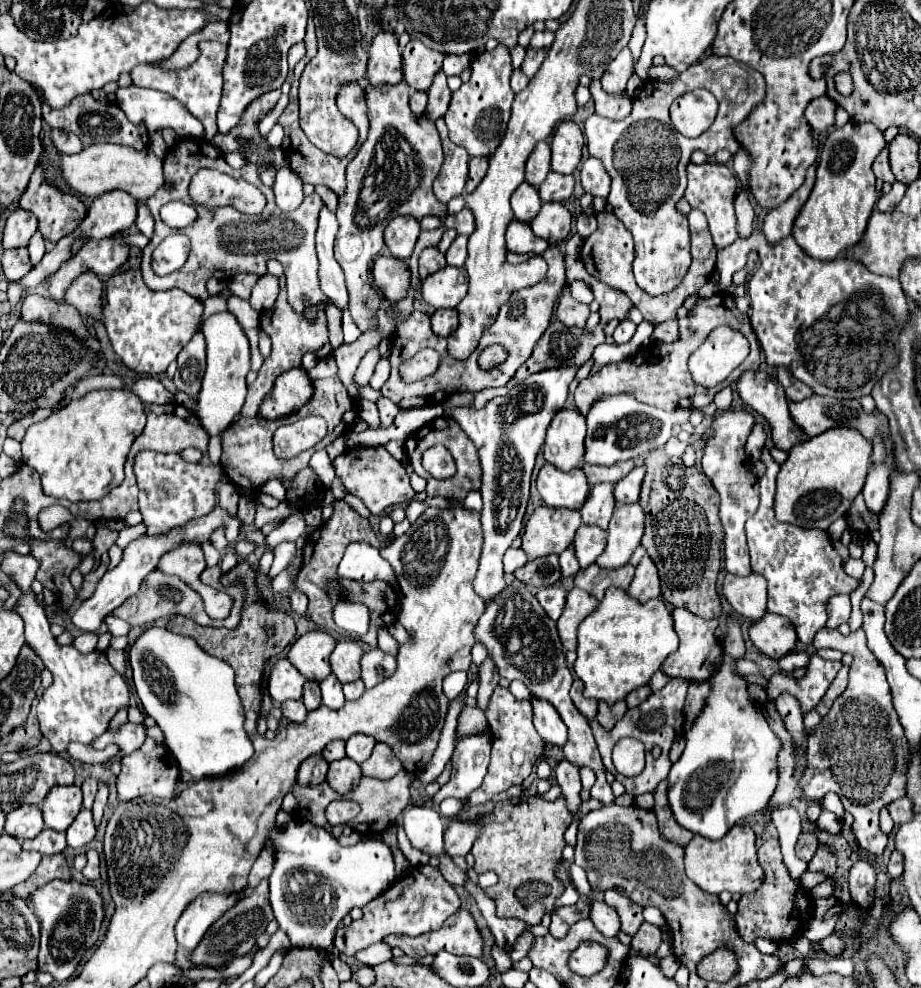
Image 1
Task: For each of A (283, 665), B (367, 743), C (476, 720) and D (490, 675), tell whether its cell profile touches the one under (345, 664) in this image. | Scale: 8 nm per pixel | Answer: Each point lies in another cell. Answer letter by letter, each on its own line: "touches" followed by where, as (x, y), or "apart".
A: apart
B: apart
C: apart
D: apart

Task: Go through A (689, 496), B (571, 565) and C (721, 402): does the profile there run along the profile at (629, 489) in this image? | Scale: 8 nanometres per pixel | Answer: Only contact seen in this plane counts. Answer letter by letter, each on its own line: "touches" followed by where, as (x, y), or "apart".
A: touches (642, 481)
B: apart
C: apart

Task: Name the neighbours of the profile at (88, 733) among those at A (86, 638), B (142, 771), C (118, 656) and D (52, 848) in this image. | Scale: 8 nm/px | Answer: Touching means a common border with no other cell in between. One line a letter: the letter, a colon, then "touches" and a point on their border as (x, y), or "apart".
A: touches (82, 652)
B: apart
C: touches (112, 664)
D: apart

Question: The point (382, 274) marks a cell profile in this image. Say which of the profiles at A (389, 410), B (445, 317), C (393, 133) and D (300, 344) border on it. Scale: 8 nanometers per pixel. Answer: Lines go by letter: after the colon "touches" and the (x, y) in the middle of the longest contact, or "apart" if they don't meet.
A: apart
B: apart
C: touches (371, 280)
D: apart

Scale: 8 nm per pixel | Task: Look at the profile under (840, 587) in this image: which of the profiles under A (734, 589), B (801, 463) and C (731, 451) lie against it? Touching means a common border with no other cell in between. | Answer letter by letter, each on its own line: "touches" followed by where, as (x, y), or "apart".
A: touches (767, 586)
B: touches (787, 521)
C: touches (747, 521)

